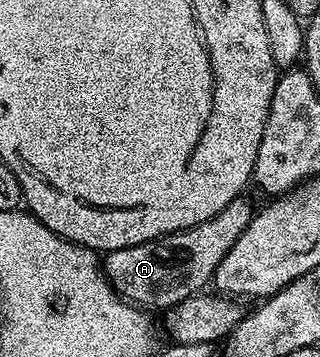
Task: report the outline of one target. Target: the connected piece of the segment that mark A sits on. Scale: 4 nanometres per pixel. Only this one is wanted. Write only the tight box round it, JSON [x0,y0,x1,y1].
[102,195,254,311]

